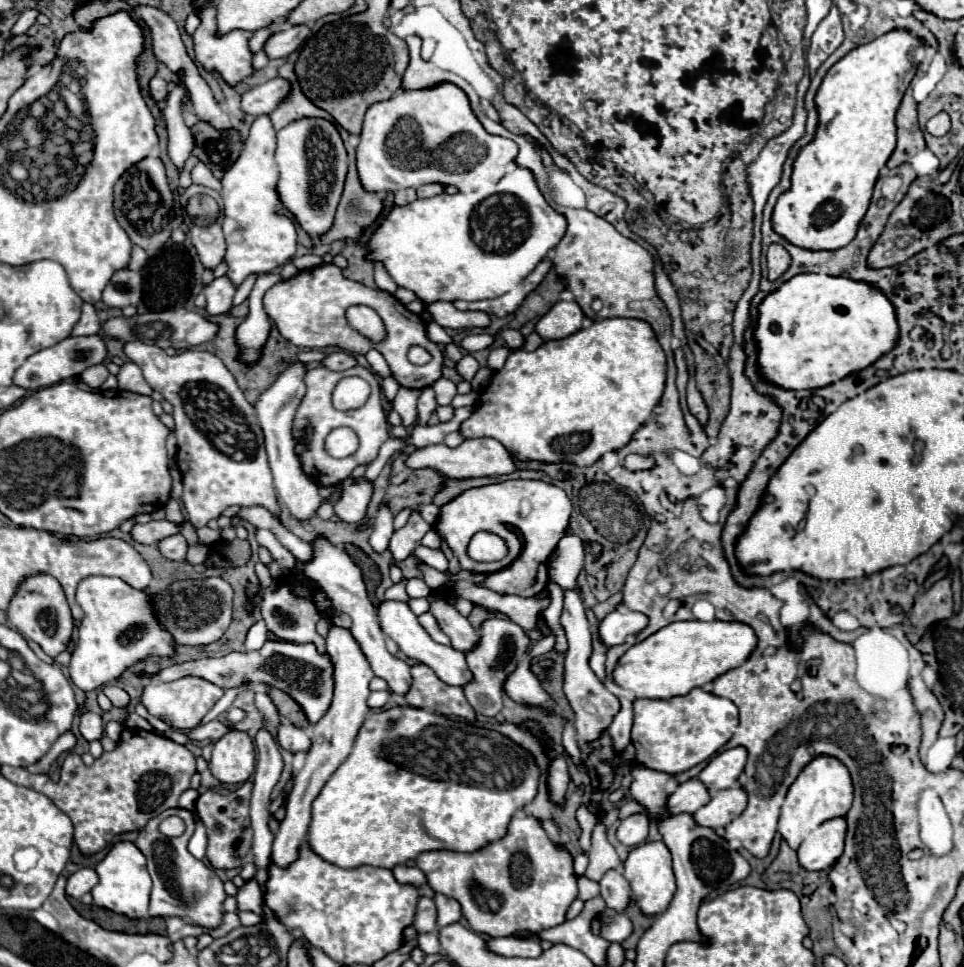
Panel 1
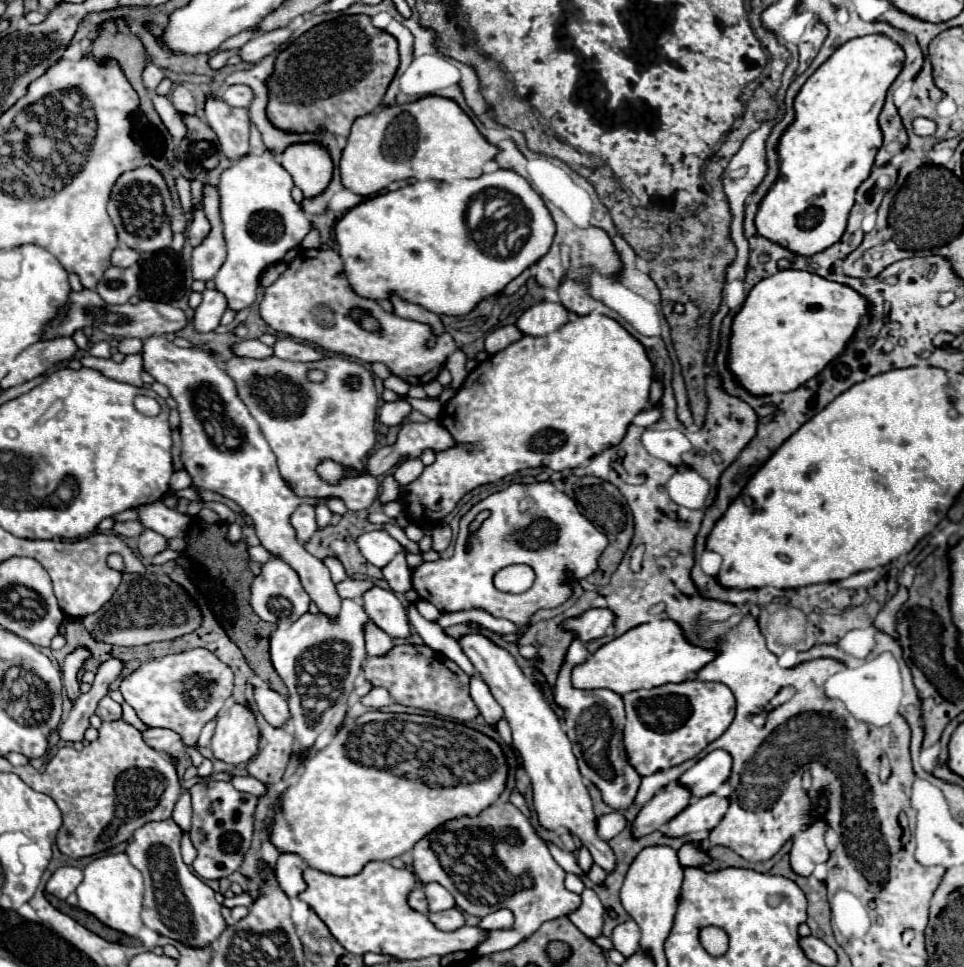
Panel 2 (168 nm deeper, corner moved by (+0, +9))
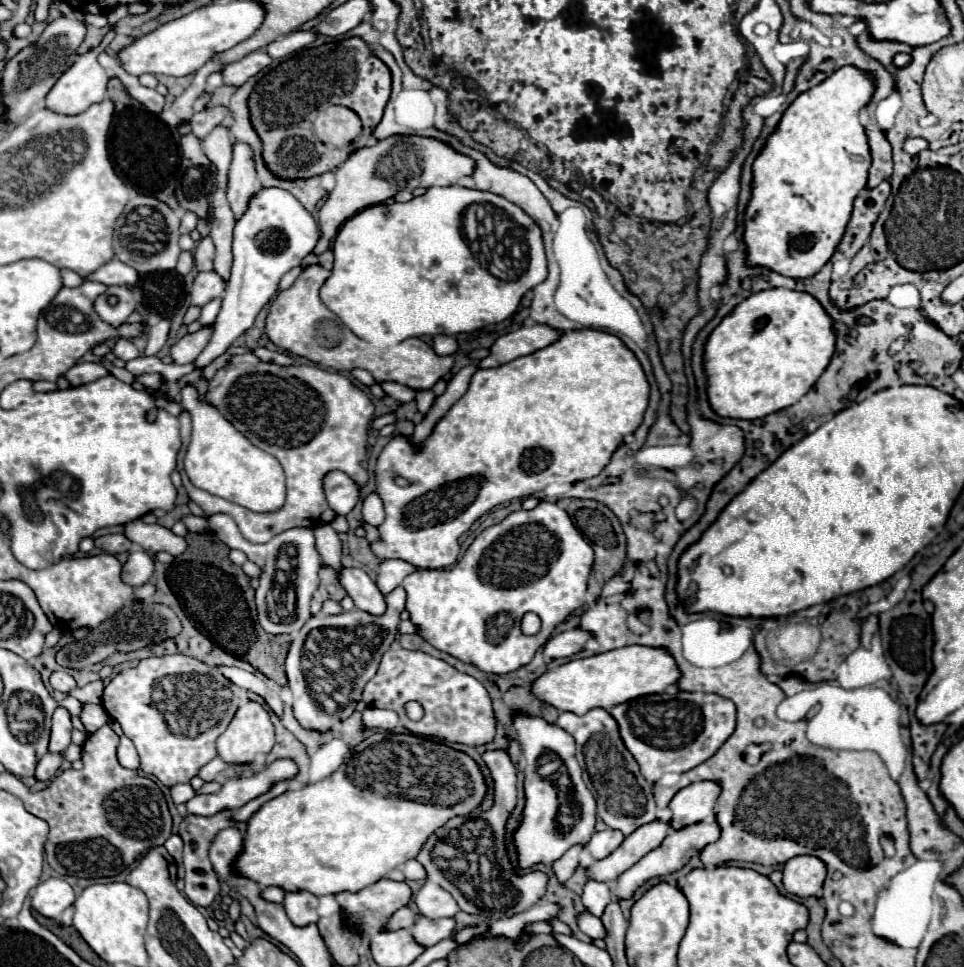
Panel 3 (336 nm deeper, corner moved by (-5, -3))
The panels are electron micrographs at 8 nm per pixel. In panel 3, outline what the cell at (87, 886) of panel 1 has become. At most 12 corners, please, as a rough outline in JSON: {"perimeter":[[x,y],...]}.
{"perimeter":[[50,877],[32,891],[40,915],[60,919],[74,905],[74,889]]}

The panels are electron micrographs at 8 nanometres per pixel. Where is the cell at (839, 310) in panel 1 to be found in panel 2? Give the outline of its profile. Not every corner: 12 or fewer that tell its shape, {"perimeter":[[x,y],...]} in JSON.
{"perimeter":[[809,271],[761,279],[727,367],[751,395],[801,387],[867,317]]}

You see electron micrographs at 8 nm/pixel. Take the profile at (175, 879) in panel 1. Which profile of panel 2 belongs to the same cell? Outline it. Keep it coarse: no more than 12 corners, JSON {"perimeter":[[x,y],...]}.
{"perimeter":[[171,819],[133,833],[145,927],[187,947],[227,925],[215,891],[183,863]]}

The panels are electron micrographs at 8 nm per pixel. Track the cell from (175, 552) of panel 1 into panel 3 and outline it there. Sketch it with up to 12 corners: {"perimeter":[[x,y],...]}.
{"perimeter":[[138,549],[124,563],[124,581],[144,585],[154,559]]}

